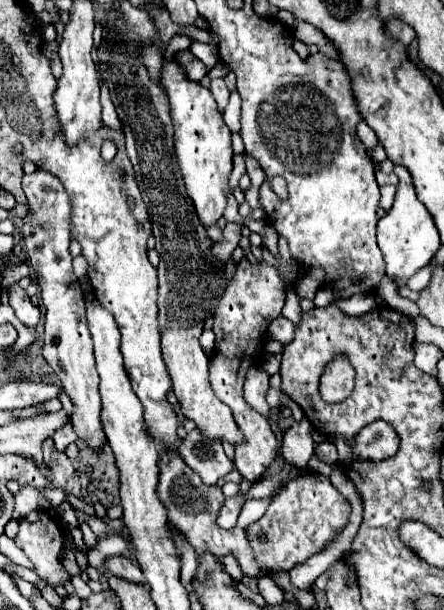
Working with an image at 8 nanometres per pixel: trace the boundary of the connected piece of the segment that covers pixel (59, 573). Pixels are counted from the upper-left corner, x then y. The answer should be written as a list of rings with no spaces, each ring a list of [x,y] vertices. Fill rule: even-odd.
[[[32,511],[20,521],[20,533],[16,537],[16,545],[28,555],[28,559],[36,565],[36,573],[46,579],[52,587],[62,581],[70,581],[70,575],[60,563],[62,549],[48,549],[48,533],[46,525],[52,523],[52,517],[46,511]]]

